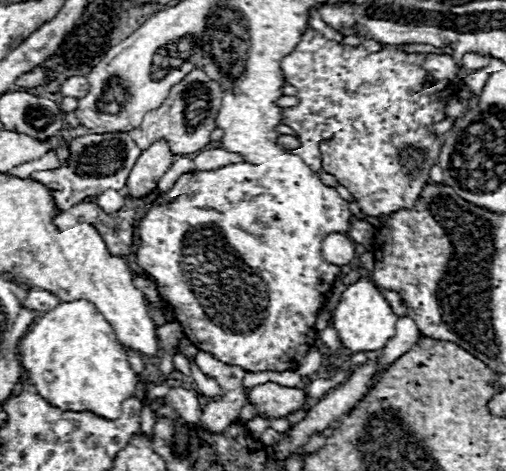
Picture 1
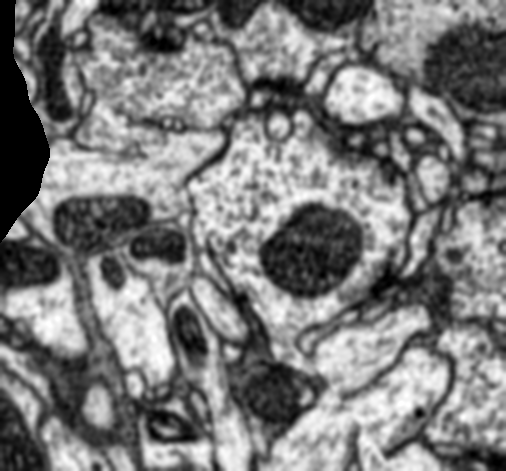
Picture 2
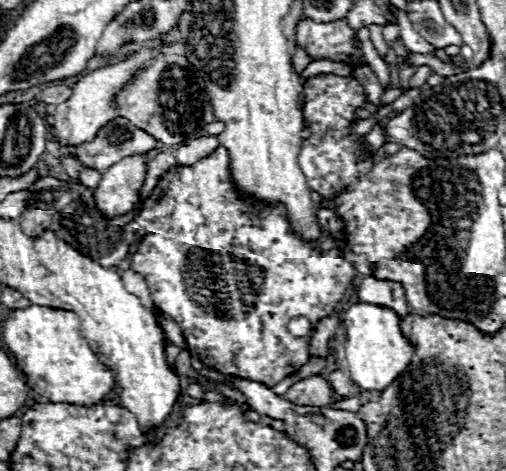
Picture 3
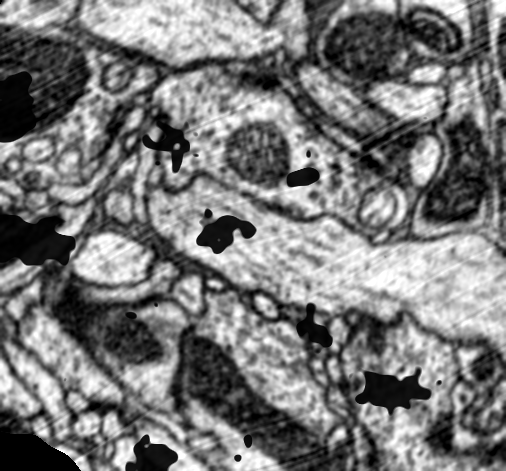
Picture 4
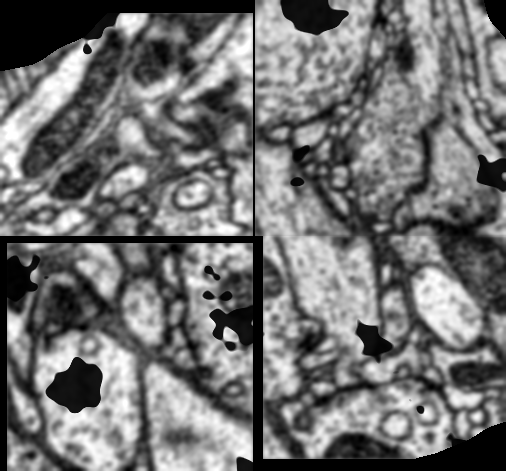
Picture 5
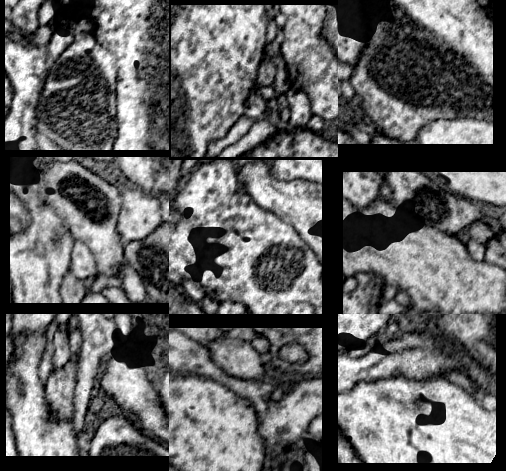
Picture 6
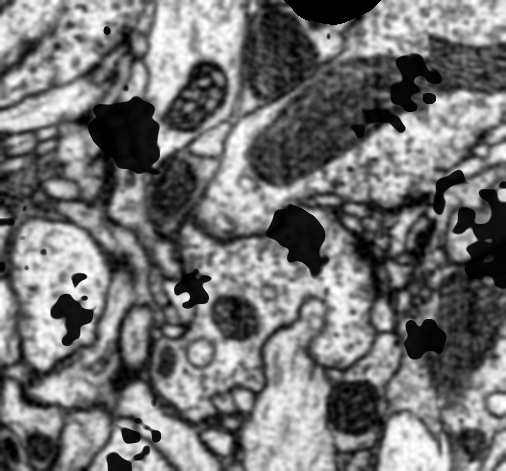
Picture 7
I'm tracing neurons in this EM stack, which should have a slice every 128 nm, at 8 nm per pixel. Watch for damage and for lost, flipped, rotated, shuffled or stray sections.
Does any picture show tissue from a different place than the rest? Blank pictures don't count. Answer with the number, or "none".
none

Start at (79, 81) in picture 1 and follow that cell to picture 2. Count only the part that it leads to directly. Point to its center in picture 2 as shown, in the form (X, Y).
(136, 384)

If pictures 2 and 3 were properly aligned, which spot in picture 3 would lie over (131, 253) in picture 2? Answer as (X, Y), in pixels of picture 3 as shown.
(180, 67)

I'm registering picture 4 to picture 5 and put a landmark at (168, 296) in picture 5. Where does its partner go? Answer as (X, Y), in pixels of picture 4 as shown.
(301, 102)

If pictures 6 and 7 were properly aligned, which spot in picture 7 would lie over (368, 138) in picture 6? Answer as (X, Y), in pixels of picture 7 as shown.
(372, 356)

